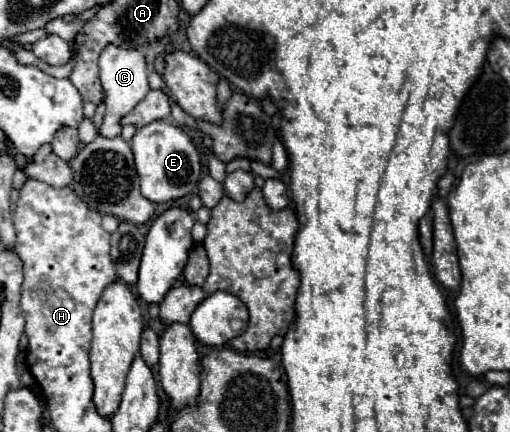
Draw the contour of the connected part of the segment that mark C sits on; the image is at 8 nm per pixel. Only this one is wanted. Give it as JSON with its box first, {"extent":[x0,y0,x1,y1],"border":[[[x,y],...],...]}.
{"extent":[98,44,150,138],"border":[[[108,44],[98,58],[98,66],[100,66],[100,80],[102,80],[102,88],[106,90],[106,114],[102,120],[102,126],[98,128],[98,134],[104,138],[116,138],[120,136],[120,118],[124,114],[128,114],[150,90],[148,86],[148,68],[146,68],[146,60],[144,54],[136,48],[136,50],[128,50],[128,48],[120,48],[120,46],[112,46]]]}

